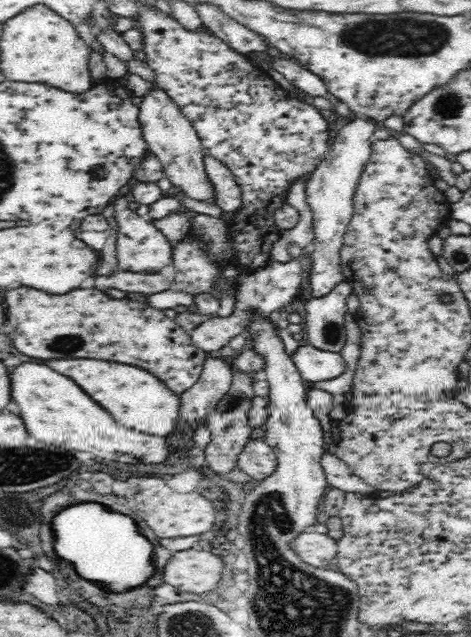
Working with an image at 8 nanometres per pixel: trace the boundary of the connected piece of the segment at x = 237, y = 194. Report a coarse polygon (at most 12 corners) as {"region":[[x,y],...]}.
{"region":[[205,155],[205,170],[229,216],[242,207],[242,190],[219,159]]}

